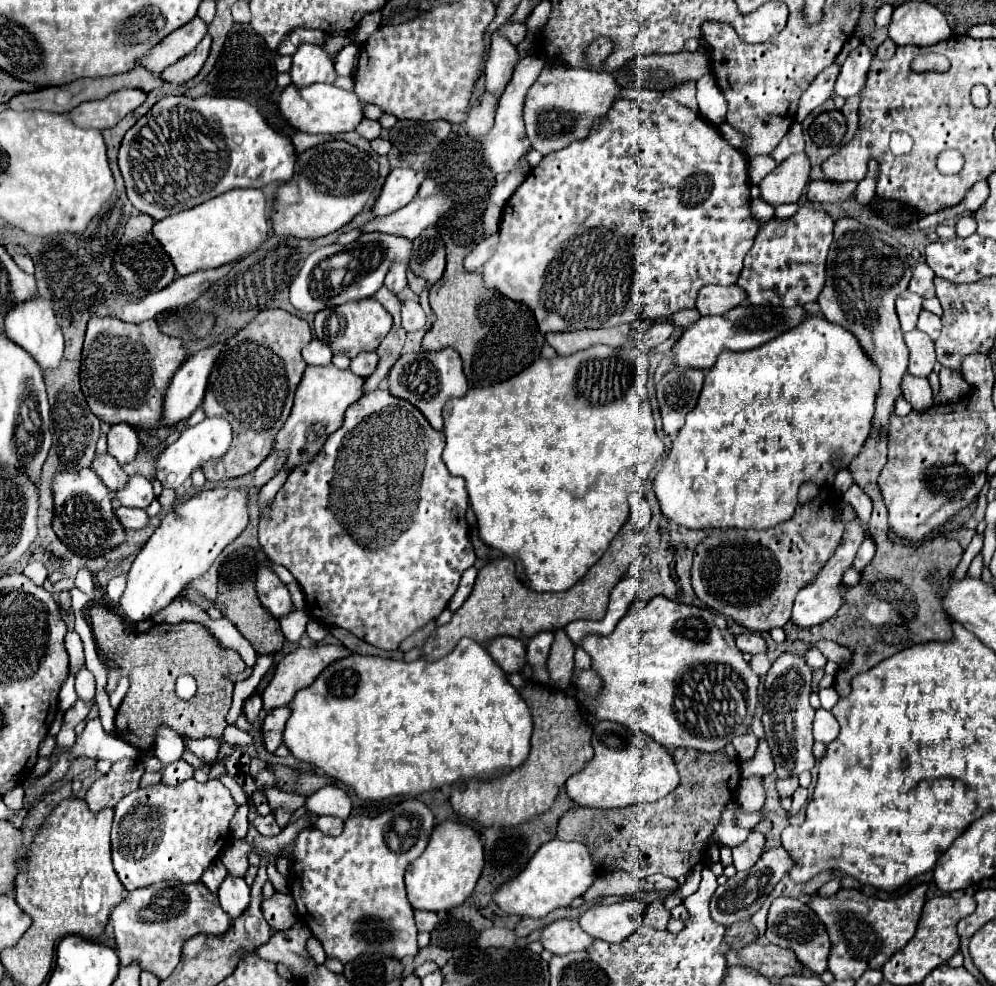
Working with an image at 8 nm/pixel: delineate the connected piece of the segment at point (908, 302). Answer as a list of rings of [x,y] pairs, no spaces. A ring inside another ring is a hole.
[[[905,291],[903,295],[899,295],[897,315],[899,315],[899,321],[901,321],[901,331],[903,333],[915,329],[917,317],[919,317],[919,311],[921,311],[921,301],[923,301],[923,297],[919,297],[911,291]]]

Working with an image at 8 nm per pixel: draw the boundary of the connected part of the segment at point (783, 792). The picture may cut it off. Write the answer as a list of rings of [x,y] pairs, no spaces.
[[[785,779],[785,781],[777,781],[777,791],[779,791],[779,797],[781,799],[789,799],[789,797],[793,797],[793,791],[795,791],[795,785],[797,785],[797,781],[793,779]]]

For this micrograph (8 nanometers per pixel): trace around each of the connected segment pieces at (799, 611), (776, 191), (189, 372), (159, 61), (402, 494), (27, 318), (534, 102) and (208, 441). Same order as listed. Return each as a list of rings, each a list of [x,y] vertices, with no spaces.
[[[855,519],[855,521],[851,521],[851,523],[845,525],[845,533],[843,533],[843,539],[841,539],[839,547],[835,549],[835,553],[831,555],[831,559],[823,565],[823,569],[819,571],[819,575],[797,593],[795,605],[793,605],[793,615],[791,615],[791,621],[793,621],[795,627],[809,629],[809,627],[821,625],[827,619],[831,619],[831,617],[837,615],[837,611],[843,605],[843,597],[841,597],[843,573],[853,567],[853,559],[855,559],[855,553],[857,553],[861,541],[863,541],[863,529],[859,527],[859,521]]]
[[[805,153],[791,155],[777,165],[761,183],[761,199],[773,207],[797,203],[809,181],[809,159]]]
[[[221,341],[201,349],[199,353],[191,355],[175,373],[163,405],[163,409],[167,407],[167,413],[163,415],[167,425],[175,425],[187,419],[203,403],[211,369],[215,367],[215,361],[219,359],[219,353],[225,345],[227,341]]]
[[[195,17],[191,19],[191,23],[167,35],[167,39],[163,39],[163,43],[159,43],[159,47],[155,47],[155,51],[151,51],[151,55],[147,55],[147,59],[143,59],[143,63],[139,65],[151,67],[153,71],[163,71],[165,67],[173,65],[175,61],[191,53],[207,35],[207,31],[209,25],[201,17]]]
[[[375,389],[371,393],[365,393],[357,403],[353,403],[347,409],[343,425],[327,439],[319,455],[311,463],[307,463],[307,467],[299,467],[299,471],[293,471],[287,477],[285,485],[279,489],[271,507],[261,515],[259,543],[271,561],[287,567],[291,575],[297,579],[297,583],[305,593],[307,603],[305,611],[309,613],[311,619],[317,619],[327,627],[333,625],[343,627],[379,649],[397,649],[405,637],[413,635],[415,631],[419,631],[429,621],[441,615],[441,611],[453,597],[463,571],[467,571],[475,563],[475,553],[467,537],[467,521],[465,521],[465,513],[469,507],[465,479],[453,477],[447,471],[441,459],[443,449],[445,449],[445,435],[441,431],[435,431],[413,403],[391,395],[389,389]]]
[[[31,299],[31,303],[13,307],[5,317],[5,333],[7,337],[25,349],[43,371],[53,371],[59,367],[63,357],[63,333],[57,325],[55,313],[51,309],[51,303],[47,299]]]
[[[547,63],[525,99],[525,127],[531,147],[541,155],[555,153],[573,141],[587,139],[593,125],[607,117],[607,111],[619,99],[621,87],[611,73],[597,73],[589,69],[559,67],[559,63]]]
[[[207,417],[205,421],[201,421],[193,427],[187,427],[181,433],[181,437],[157,457],[155,479],[159,479],[163,483],[163,487],[179,489],[187,479],[191,479],[191,473],[195,469],[203,469],[205,463],[221,459],[231,449],[231,439],[233,439],[231,425],[225,419],[219,419],[219,417]]]

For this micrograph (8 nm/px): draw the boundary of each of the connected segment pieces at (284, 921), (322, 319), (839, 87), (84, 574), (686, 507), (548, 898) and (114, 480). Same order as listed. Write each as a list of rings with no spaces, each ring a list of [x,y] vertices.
[[[273,895],[271,899],[265,899],[261,909],[263,909],[263,915],[267,919],[267,923],[281,931],[281,929],[289,929],[295,921],[297,921],[297,911],[295,911],[295,901],[285,901],[287,897],[285,895]]]
[[[361,299],[359,303],[345,303],[339,307],[329,307],[319,313],[315,313],[315,335],[321,343],[325,343],[333,355],[347,355],[349,359],[357,357],[361,351],[375,351],[379,343],[387,337],[391,329],[391,315],[383,309],[383,305],[377,299]]]
[[[861,43],[857,49],[853,49],[847,57],[847,61],[841,65],[839,79],[835,83],[835,93],[839,97],[851,97],[859,95],[865,79],[867,79],[867,67],[871,65],[873,53],[865,43]]]
[[[81,569],[77,579],[75,579],[75,585],[87,593],[87,595],[93,595],[93,589],[95,589],[95,581],[93,581],[93,575],[87,571],[87,569]]]
[[[811,315],[811,319],[807,319],[807,323],[799,327],[799,331],[791,331],[791,335],[783,335],[783,339],[775,339],[775,343],[767,343],[763,347],[757,347],[755,351],[745,351],[743,355],[731,353],[731,351],[719,355],[715,367],[705,373],[705,387],[699,395],[699,403],[695,411],[687,415],[683,431],[679,431],[663,469],[653,481],[653,491],[659,499],[661,513],[667,519],[687,529],[731,529],[731,527],[733,529],[771,529],[777,523],[791,519],[797,509],[799,487],[807,481],[819,487],[833,485],[835,475],[841,469],[849,467],[849,463],[861,453],[861,447],[865,445],[869,437],[871,421],[875,415],[875,399],[879,391],[879,371],[865,357],[867,355],[863,355],[863,349],[859,347],[857,339],[847,329],[835,323],[829,323],[827,319],[815,317],[815,315]]]
[[[553,839],[551,843],[545,843],[535,857],[531,857],[531,863],[527,863],[523,873],[519,873],[519,879],[511,879],[507,887],[501,887],[501,891],[495,893],[495,903],[509,915],[539,919],[553,909],[569,907],[573,899],[581,897],[593,885],[595,879],[595,865],[583,843]]]
[[[97,455],[93,461],[93,469],[109,491],[121,491],[129,481],[129,475],[121,469],[121,465],[111,455]]]

